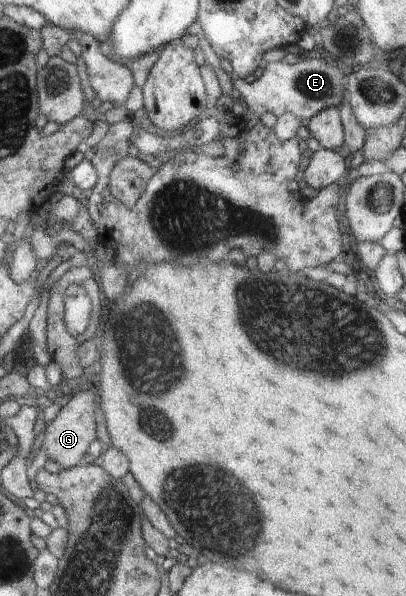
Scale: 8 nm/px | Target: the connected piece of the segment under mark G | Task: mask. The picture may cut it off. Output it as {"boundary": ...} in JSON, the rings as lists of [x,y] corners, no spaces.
{"boundary":[[[91,390],[83,391],[75,395],[63,406],[56,419],[49,423],[43,436],[37,445],[43,444],[47,449],[48,456],[59,462],[65,469],[80,467],[84,464],[84,458],[89,454],[89,446],[97,437],[97,393]]]}

